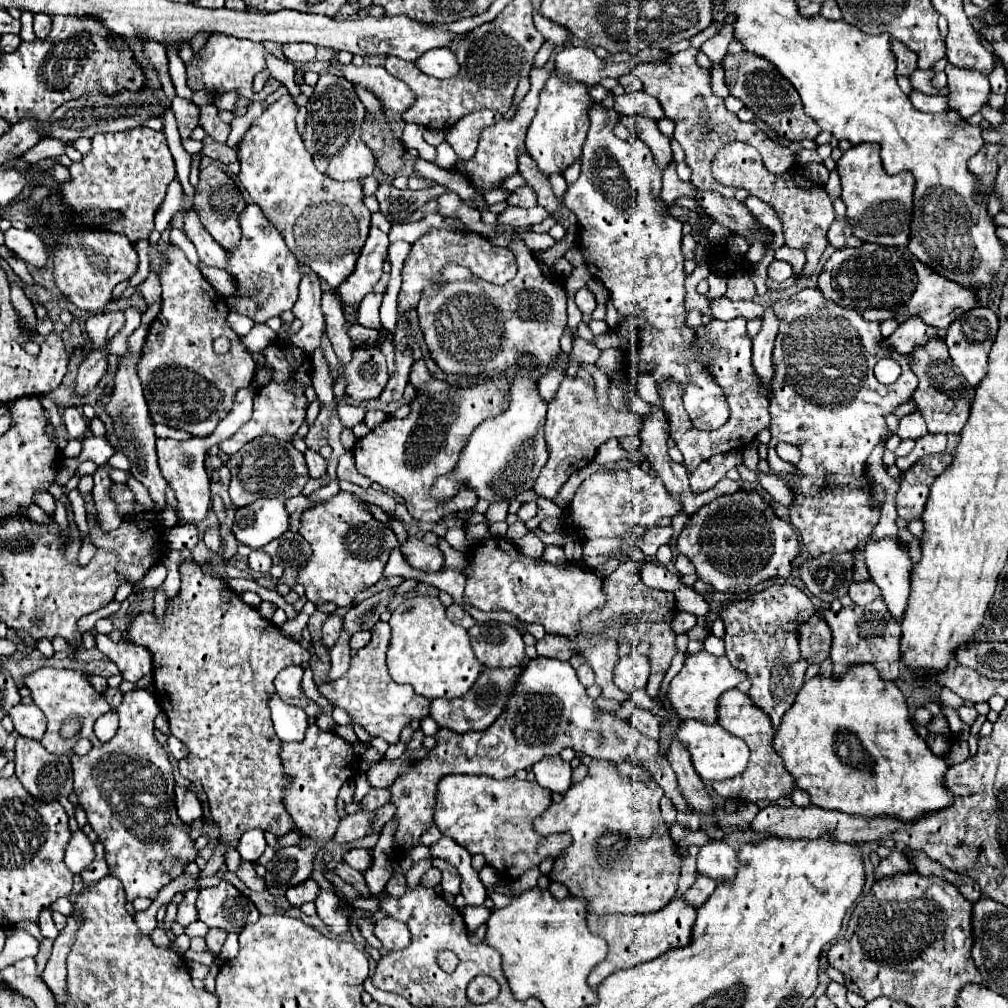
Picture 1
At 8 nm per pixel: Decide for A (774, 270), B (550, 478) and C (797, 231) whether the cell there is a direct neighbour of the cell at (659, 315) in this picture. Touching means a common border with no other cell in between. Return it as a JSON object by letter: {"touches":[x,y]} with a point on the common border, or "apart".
{"A":"apart","B":{"touches":[617,408]},"C":"apart"}

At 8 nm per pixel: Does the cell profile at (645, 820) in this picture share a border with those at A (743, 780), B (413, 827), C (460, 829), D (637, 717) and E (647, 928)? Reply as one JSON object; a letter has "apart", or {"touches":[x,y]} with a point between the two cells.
{"A":"apart","B":{"touches":[659,785]},"C":{"touches":[551,834]},"D":"apart","E":{"touches":[634,913]}}

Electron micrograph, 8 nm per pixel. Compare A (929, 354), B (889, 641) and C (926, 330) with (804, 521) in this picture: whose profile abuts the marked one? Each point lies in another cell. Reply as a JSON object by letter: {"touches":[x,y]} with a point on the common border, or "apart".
{"A":{"touches":[915,375]},"B":"apart","C":{"touches":[894,349]}}

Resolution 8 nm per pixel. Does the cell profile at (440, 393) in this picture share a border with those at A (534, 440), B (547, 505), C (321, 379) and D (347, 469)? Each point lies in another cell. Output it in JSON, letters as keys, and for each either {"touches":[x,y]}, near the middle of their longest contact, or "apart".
{"A":{"touches":[460,453]},"B":"apart","C":"apart","D":{"touches":[357,468]}}

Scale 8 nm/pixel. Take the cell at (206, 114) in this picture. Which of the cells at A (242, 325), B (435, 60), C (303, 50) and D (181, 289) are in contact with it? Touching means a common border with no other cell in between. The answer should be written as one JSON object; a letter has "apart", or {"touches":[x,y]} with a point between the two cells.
{"A":"apart","B":"apart","C":"apart","D":"apart"}

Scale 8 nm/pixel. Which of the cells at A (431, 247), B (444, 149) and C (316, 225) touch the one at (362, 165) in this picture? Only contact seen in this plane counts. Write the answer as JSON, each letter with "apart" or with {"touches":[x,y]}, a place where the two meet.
{"A":"apart","B":"apart","C":{"touches":[322,171]}}

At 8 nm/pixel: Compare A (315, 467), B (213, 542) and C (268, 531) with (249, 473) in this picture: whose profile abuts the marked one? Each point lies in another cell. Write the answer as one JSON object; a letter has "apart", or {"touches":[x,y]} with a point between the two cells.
{"A":{"touches":[306,465]},"B":"apart","C":{"touches":[259,498]}}

